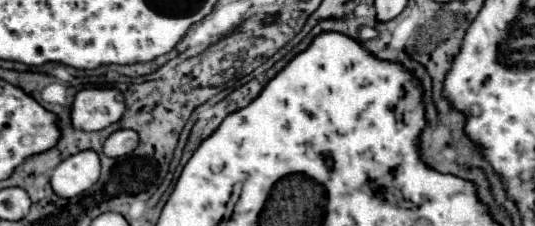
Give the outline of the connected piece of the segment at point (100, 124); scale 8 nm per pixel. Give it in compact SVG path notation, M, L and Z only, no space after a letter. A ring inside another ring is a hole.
M83 88L71 104L71 124L77 130L103 130L125 114L125 96L117 88Z

